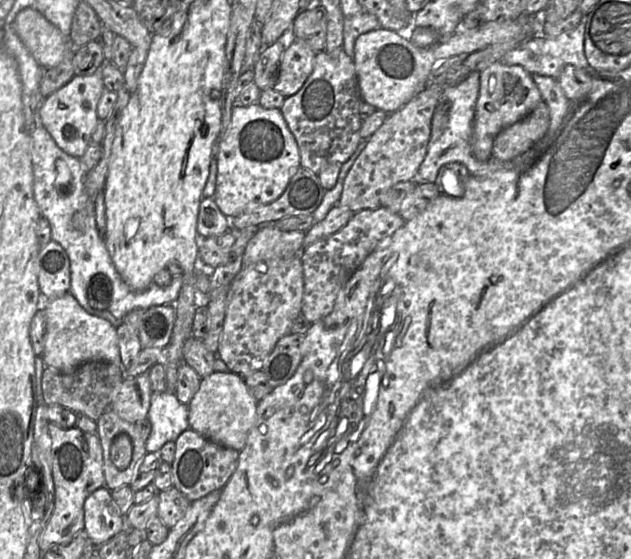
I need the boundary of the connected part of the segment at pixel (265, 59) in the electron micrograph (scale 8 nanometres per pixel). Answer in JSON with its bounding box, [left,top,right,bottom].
[254,33,288,91]

